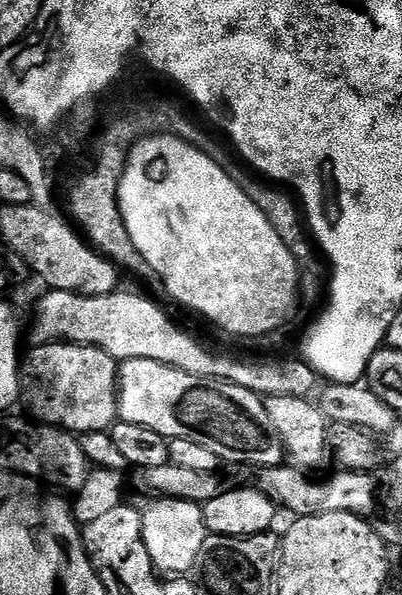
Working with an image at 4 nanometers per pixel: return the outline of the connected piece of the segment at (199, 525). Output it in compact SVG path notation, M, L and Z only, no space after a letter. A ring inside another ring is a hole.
M155 498L146 505L143 514L143 541L149 558L160 573L171 578L179 578L191 567L200 563L203 547L208 538L203 509L198 504L177 498Z

